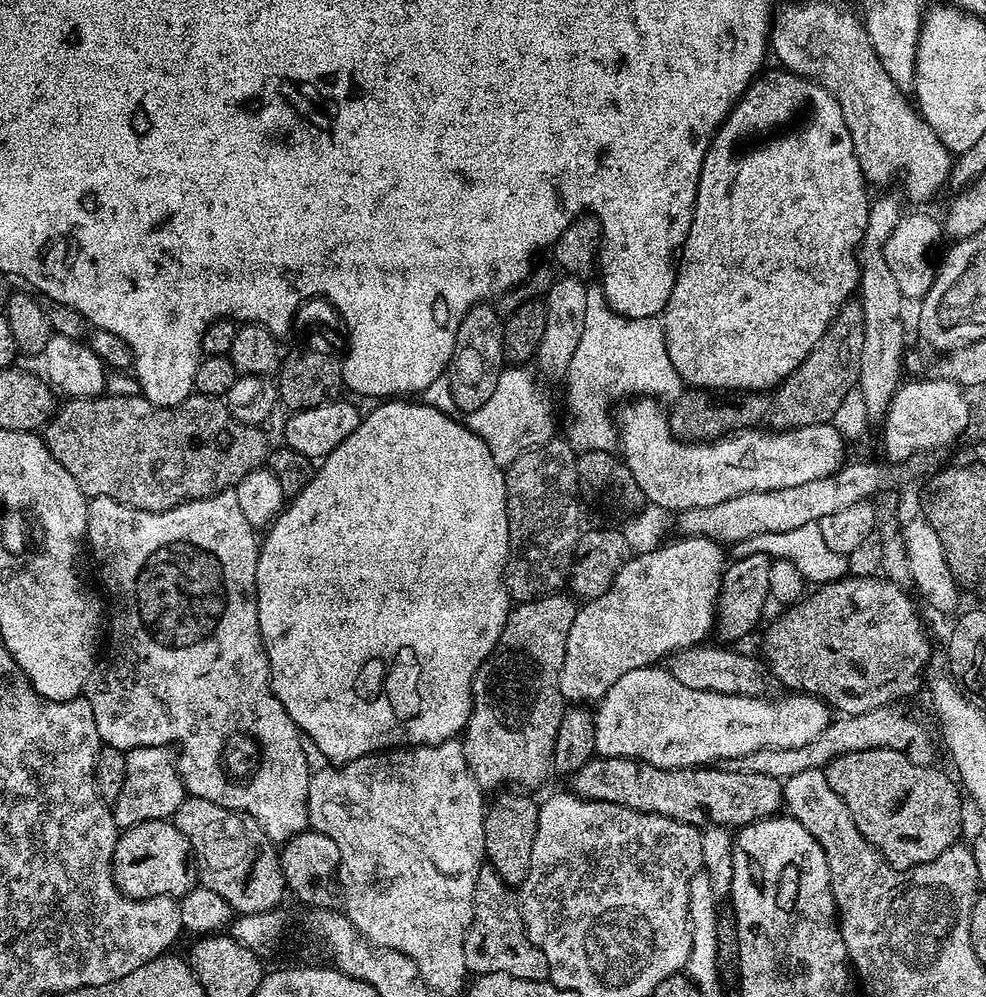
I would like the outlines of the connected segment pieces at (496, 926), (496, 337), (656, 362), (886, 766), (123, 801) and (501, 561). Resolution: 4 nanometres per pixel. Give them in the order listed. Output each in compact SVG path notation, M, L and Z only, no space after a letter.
M490 866L480 869L472 903L472 924L464 939L469 973L485 976L491 972L510 974L523 980L548 980L546 954L534 946L524 928L517 893Z
M491 303L476 304L468 311L454 342L454 354L448 363L446 381L452 404L460 414L478 410L490 399L506 367L504 358L504 325Z
M603 287L588 288L586 294L586 322L582 322L582 338L578 338L578 350L574 350L574 358L570 358L570 366L568 367L568 374L566 383L568 383L568 412L572 415L572 425L568 428L566 439L572 445L572 449L577 454L582 452L610 452L615 453L618 448L618 428L614 423L614 412L612 416L612 403L615 400L624 400L627 396L636 396L632 398L651 398L653 401L659 402L664 406L671 406L675 404L676 399L686 391L686 385L680 379L678 370L674 370L674 362L670 362L670 354L666 350L666 338L664 337L664 321L663 319L651 316L650 318L626 318L617 314L615 307L604 297L605 289Z
M875 748L874 750L860 750L839 756L830 761L826 769L826 775L830 782L830 790L834 790L834 794L838 794L838 798L842 798L842 802L850 810L850 818L854 818L854 826L858 826L858 830L863 834L864 839L869 840L871 844L876 847L876 851L884 855L885 862L894 868L901 870L905 868L917 868L920 864L925 864L934 858L938 858L951 844L955 844L961 839L960 823L964 820L964 812L960 809L960 796L962 800L961 789L958 787L957 781L953 779L951 775L948 777L946 773L939 772L936 768L928 767L929 765L927 763L915 764L914 762L905 760L903 752L886 750L885 748Z
M167 747L129 748L126 752L122 779L116 790L116 804L111 807L117 829L133 828L147 820L168 820L186 797L184 777Z
M376 407L361 419L360 425L336 447L329 456L323 457L322 463L315 469L310 483L314 488L314 504L312 514L308 514L308 532L304 532L304 552L282 552L280 562L280 580L256 580L256 605L258 606L258 622L264 649L268 655L268 667L272 691L276 693L282 706L290 714L301 733L325 756L325 761L339 766L349 764L363 756L379 754L385 750L399 750L405 746L423 746L425 744L440 744L443 740L459 737L468 727L468 720L474 714L474 687L472 679L480 667L485 667L486 661L496 651L496 644L508 621L510 611L510 597L506 583L506 569L508 566L508 515L506 514L506 482L504 481L505 469L494 462L490 450L474 450L474 448L420 448L420 434L384 434L384 414Z

